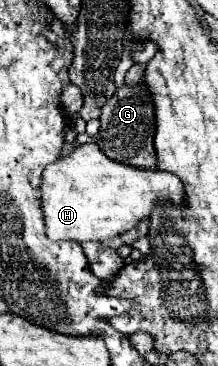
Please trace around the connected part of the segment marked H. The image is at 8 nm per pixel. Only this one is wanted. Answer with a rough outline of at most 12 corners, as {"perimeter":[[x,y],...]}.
{"perimeter":[[94,142],[46,166],[50,240],[108,242],[180,178],[110,160]]}

